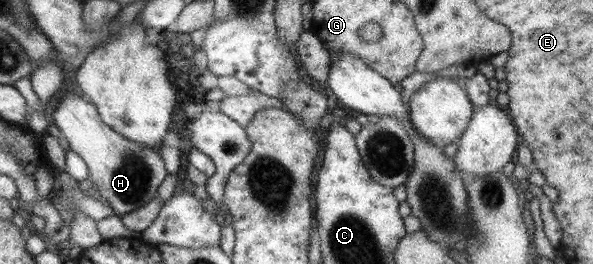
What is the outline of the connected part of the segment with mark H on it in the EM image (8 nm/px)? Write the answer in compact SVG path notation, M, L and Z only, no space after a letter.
M76 94L66 95L52 113L54 125L66 138L68 146L87 166L88 181L85 186L97 191L105 205L119 218L143 207L157 196L158 185L167 172L158 149L144 148L123 139L99 118L94 103Z

